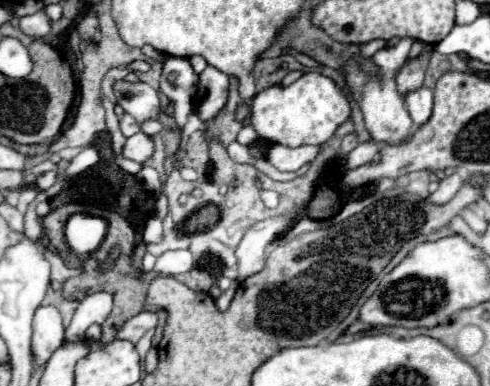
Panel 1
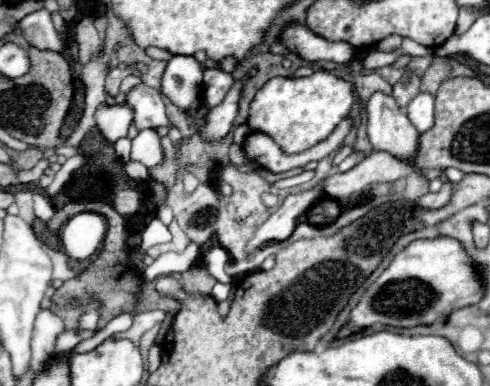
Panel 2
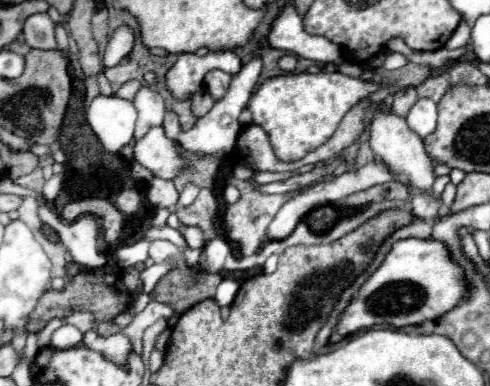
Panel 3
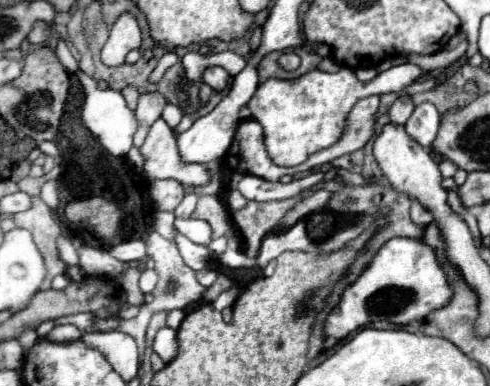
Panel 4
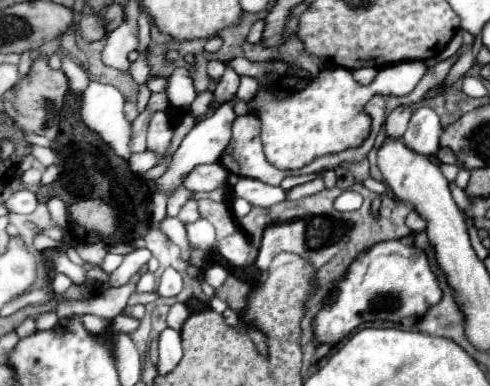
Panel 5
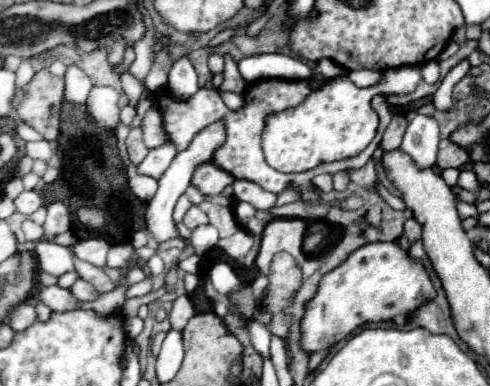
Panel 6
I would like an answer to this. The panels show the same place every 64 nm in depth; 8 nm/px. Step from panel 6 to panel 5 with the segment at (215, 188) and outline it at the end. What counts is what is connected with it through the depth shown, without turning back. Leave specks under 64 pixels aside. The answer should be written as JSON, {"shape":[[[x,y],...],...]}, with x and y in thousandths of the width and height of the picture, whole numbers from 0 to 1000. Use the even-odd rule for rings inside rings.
{"shape":[[[445,420],[412,425],[412,430],[400,430],[384,451],[376,482],[392,497],[433,497],[433,492],[457,482],[465,472],[465,456],[469,456],[469,446]]]}

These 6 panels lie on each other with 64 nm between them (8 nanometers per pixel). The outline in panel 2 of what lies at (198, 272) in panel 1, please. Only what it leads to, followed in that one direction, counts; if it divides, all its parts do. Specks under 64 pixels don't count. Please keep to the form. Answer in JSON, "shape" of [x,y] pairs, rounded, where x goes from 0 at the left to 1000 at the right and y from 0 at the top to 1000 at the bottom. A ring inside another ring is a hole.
{"shape":[[[392,689],[388,699],[363,710],[363,731],[367,746],[384,762],[400,762],[400,767],[429,767],[433,746],[441,736],[441,720],[424,710],[420,694],[412,689]]]}

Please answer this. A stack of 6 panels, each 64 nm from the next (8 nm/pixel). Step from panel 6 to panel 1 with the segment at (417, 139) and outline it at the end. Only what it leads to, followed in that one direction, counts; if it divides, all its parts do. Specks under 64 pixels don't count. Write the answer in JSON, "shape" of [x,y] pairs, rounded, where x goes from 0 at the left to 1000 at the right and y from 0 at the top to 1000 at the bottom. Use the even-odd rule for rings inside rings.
{"shape":[[[857,228],[857,233],[829,249],[833,295],[849,326],[865,326],[878,311],[882,275],[886,275],[882,233],[873,233],[873,228]]]}

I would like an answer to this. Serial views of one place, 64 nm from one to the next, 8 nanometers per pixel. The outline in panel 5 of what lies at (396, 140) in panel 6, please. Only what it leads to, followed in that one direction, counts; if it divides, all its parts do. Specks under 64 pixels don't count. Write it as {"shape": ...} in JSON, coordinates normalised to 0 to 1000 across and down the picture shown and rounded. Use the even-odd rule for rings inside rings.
{"shape":[[[808,280],[804,290],[792,295],[792,311],[788,311],[788,358],[816,358],[824,342],[829,342],[829,326],[833,326],[833,311],[841,301],[841,285],[837,280]]]}

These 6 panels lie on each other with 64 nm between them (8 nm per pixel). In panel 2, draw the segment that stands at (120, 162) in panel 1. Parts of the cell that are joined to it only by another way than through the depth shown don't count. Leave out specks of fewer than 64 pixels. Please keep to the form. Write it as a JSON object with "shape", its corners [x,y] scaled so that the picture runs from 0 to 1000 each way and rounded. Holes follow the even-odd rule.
{"shape":[[[261,417],[259,422],[255,422],[253,435],[257,448],[269,464],[304,466],[306,461],[302,435],[278,417]]]}

